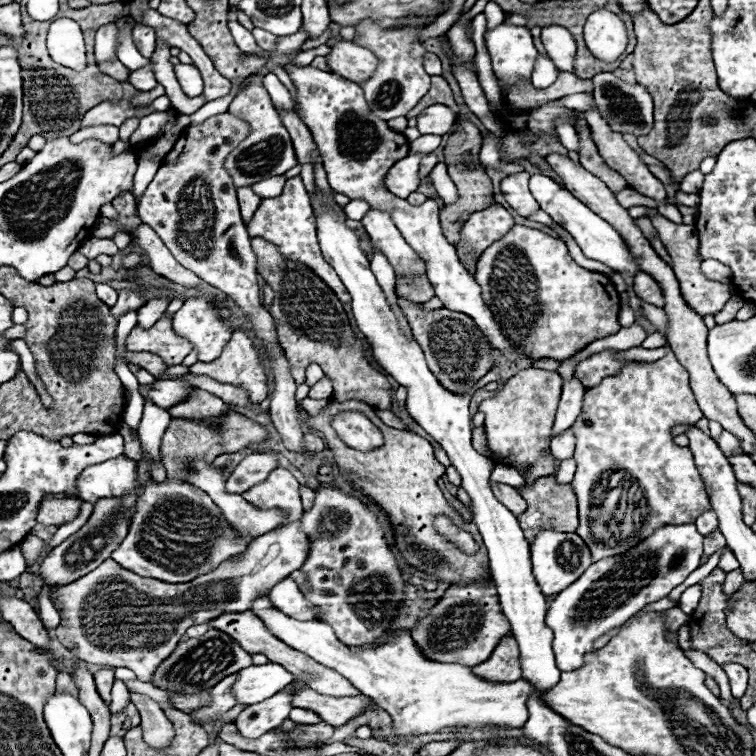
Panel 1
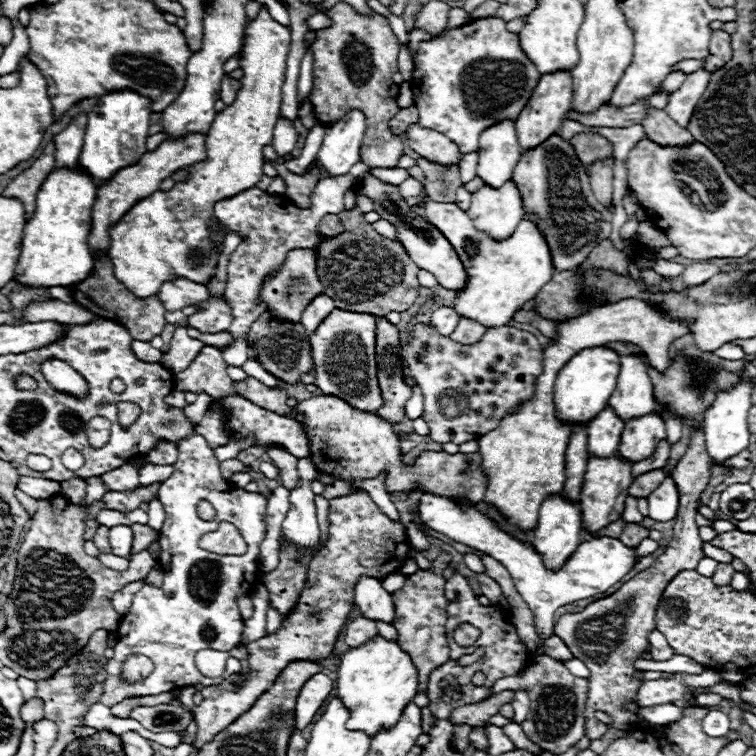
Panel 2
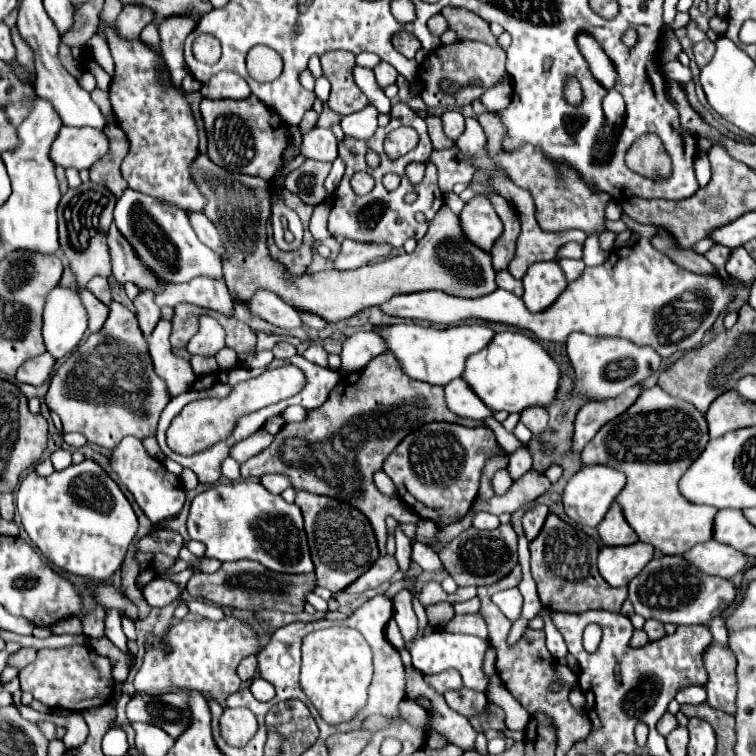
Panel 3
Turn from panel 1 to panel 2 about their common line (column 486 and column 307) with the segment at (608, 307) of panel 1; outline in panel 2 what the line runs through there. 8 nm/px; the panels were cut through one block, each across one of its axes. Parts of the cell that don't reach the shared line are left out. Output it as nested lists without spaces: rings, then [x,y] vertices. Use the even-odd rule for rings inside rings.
[[[318,244],[312,246],[310,250],[290,250],[282,268],[266,278],[260,290],[260,300],[266,304],[266,312],[274,320],[300,322],[304,306],[308,306],[308,302],[312,302],[316,294],[324,292],[324,286],[316,274],[316,262],[318,262]]]

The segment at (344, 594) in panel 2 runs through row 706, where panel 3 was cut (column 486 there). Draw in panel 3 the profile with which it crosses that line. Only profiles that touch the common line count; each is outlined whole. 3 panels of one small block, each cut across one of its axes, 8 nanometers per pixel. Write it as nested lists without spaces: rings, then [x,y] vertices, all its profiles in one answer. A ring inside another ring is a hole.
[[[488,196],[472,198],[460,212],[460,222],[464,234],[484,250],[490,250],[492,244],[498,240],[500,232],[504,230],[502,220],[494,212],[494,206]]]

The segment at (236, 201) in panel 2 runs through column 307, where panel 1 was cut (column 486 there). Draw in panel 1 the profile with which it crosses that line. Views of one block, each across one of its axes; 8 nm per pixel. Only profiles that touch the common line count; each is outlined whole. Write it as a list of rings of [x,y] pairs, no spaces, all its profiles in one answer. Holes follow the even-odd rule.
[[[492,204],[486,208],[486,210],[480,210],[470,214],[470,218],[464,222],[462,226],[462,232],[460,232],[460,240],[456,244],[456,252],[458,252],[458,258],[464,266],[470,266],[470,274],[472,274],[472,266],[476,266],[476,260],[478,256],[492,244],[496,242],[498,238],[506,236],[510,232],[510,228],[515,225],[515,221],[512,216],[508,214],[508,211],[499,204]]]

